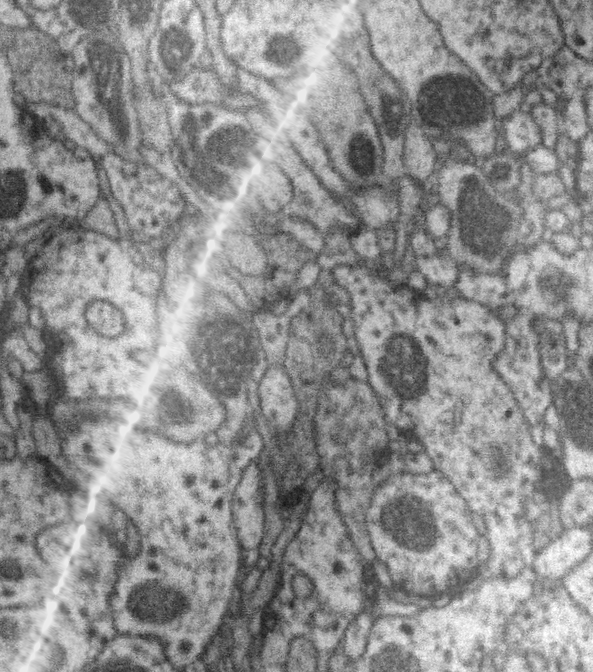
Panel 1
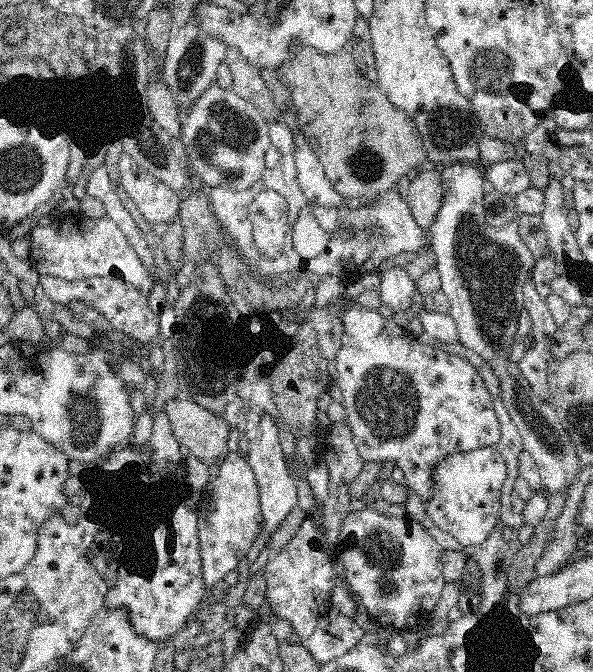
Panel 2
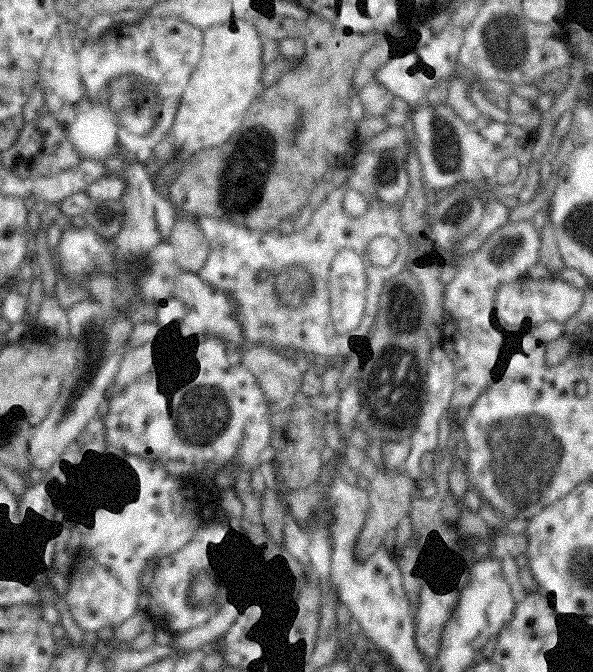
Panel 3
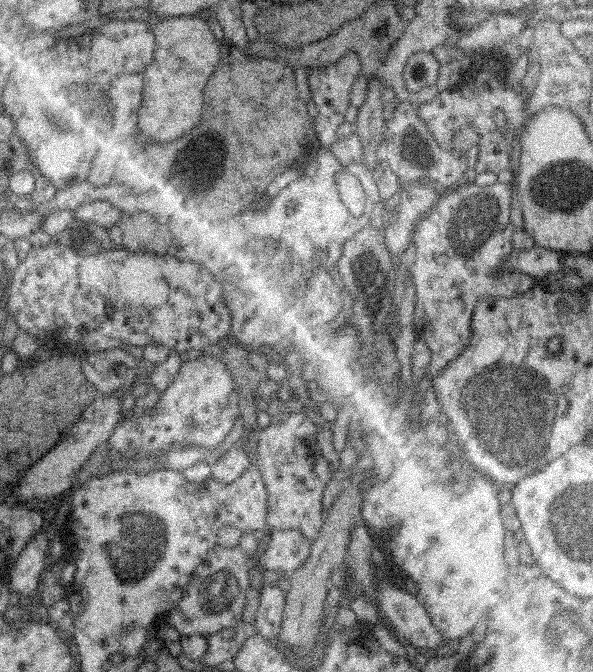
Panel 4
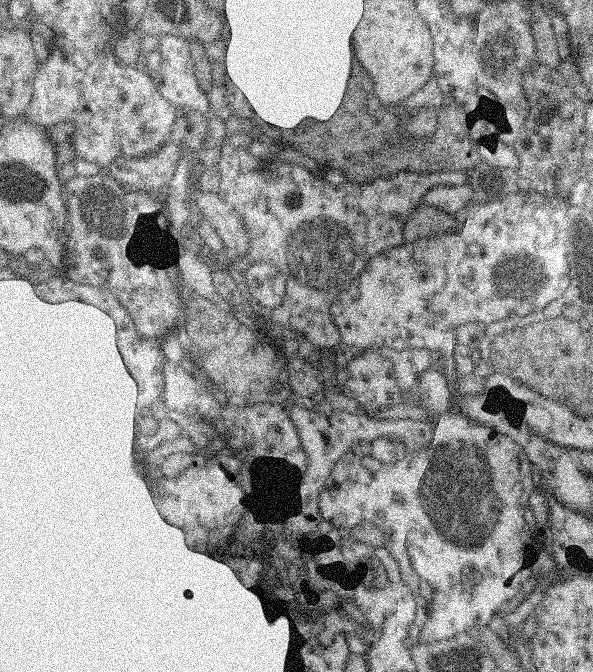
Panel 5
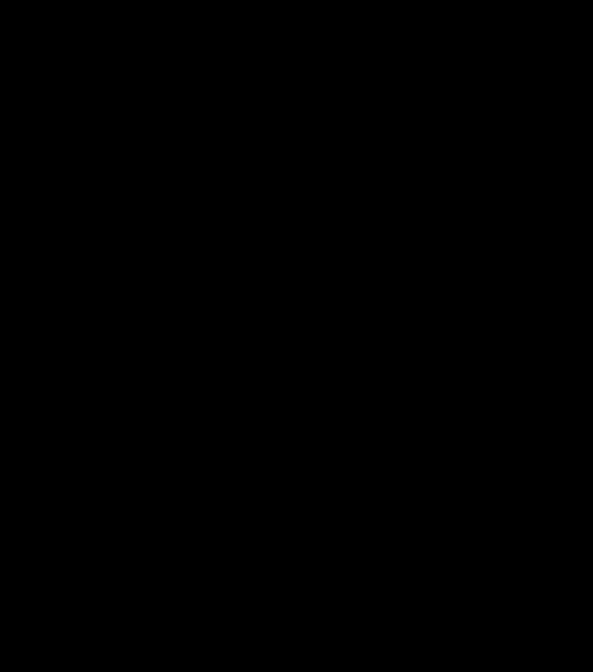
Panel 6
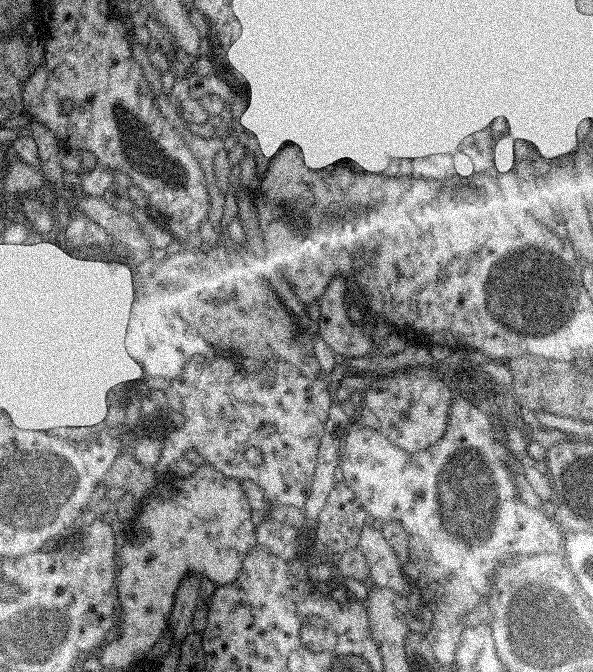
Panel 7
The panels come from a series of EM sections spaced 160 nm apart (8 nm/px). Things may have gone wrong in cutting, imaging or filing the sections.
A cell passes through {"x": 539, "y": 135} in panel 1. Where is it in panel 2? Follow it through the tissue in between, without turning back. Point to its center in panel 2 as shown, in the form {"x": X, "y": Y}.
{"x": 511, "y": 178}

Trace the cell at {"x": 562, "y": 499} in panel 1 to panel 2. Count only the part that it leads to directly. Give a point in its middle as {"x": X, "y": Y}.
{"x": 559, "y": 549}

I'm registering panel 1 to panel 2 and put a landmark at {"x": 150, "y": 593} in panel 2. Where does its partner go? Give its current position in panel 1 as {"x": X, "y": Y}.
{"x": 186, "y": 581}

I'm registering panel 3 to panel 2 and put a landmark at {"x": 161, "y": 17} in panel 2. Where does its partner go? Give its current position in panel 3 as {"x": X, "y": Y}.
{"x": 462, "y": 69}

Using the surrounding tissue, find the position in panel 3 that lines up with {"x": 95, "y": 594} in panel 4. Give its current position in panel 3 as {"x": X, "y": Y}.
{"x": 87, "y": 570}

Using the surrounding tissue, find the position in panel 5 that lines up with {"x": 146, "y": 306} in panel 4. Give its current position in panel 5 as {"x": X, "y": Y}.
{"x": 429, "y": 293}

